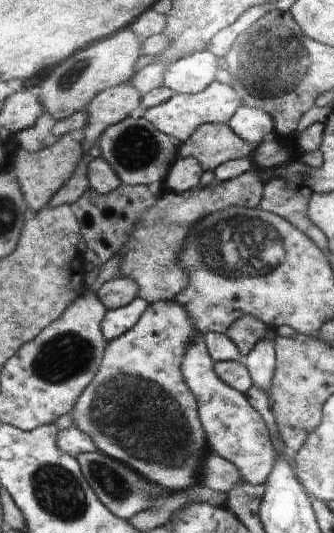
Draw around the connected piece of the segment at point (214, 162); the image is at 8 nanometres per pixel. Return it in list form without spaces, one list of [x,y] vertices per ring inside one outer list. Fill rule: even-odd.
[[[204,124],[186,141],[177,144],[179,157],[192,157],[203,171],[213,171],[227,161],[251,157],[253,148],[228,124]]]

